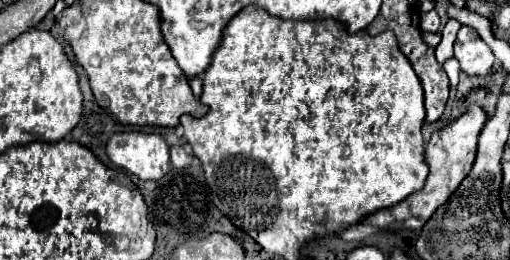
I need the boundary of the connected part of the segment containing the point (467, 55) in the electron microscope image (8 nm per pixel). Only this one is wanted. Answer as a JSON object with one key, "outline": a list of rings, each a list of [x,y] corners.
{"outline":[[[460,27],[458,37],[454,41],[454,57],[460,61],[460,69],[468,75],[492,73],[494,53],[472,27]]]}

